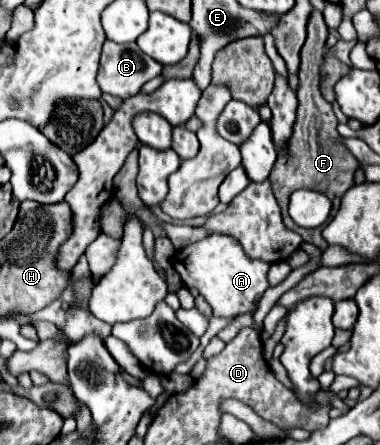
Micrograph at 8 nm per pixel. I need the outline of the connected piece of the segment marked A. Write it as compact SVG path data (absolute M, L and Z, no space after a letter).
M212 234L200 242L188 244L174 256L174 270L188 288L196 288L210 304L212 314L220 318L234 318L240 314L254 314L258 300L268 288L268 262L252 260L244 254L240 242L232 236Z

